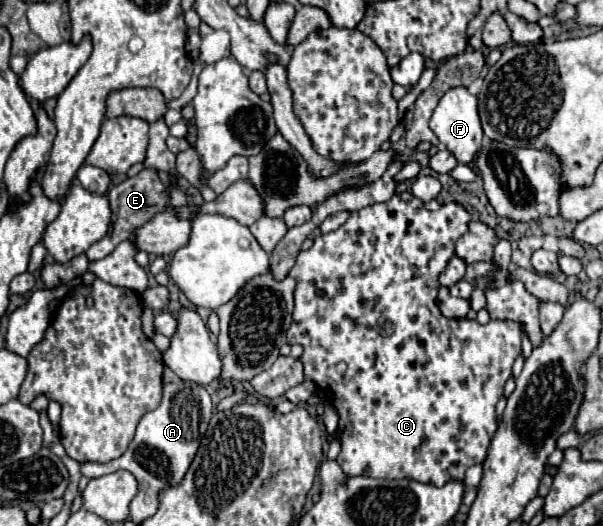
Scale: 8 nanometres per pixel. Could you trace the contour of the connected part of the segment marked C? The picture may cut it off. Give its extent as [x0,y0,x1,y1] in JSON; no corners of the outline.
[288,191,520,485]

